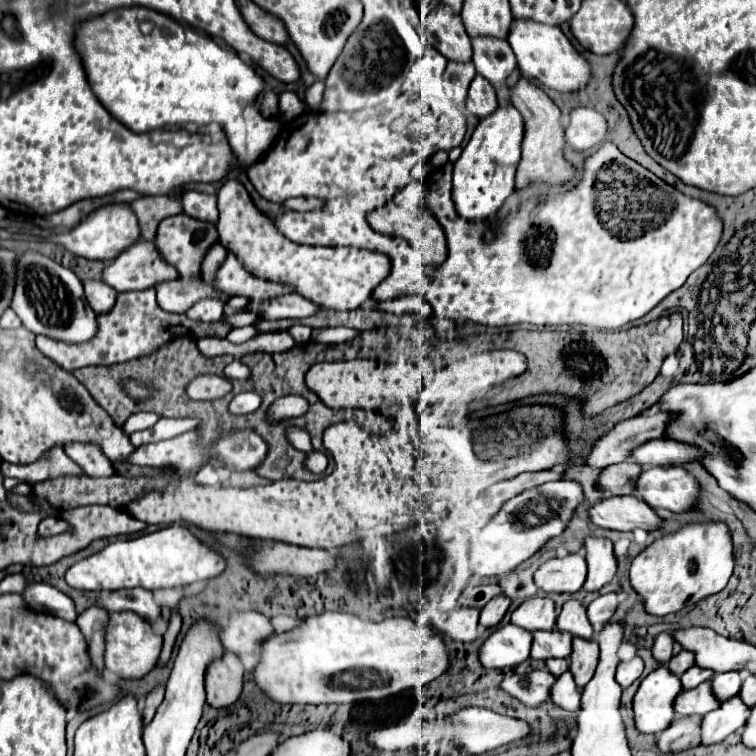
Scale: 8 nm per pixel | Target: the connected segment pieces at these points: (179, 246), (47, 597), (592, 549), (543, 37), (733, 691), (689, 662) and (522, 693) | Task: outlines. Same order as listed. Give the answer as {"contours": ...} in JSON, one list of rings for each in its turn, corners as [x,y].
{"contours":[[[[183,212],[161,220],[155,246],[161,252],[161,256],[179,270],[181,280],[171,280],[171,282],[163,282],[163,284],[155,286],[159,308],[163,308],[165,312],[185,314],[187,308],[191,308],[191,304],[197,304],[199,300],[205,300],[211,296],[215,296],[215,300],[229,302],[229,296],[223,296],[223,292],[215,292],[215,288],[211,288],[211,284],[205,284],[201,280],[201,262],[203,262],[207,250],[217,242],[219,242],[219,234],[215,232],[215,224],[211,224],[211,222],[193,220],[191,216],[187,216]]],[[[31,584],[23,592],[23,598],[27,606],[31,606],[31,610],[43,610],[53,616],[61,616],[63,620],[69,622],[77,620],[73,600],[49,584]]],[[[587,536],[585,550],[587,550],[589,572],[587,572],[587,580],[583,584],[583,590],[595,592],[615,576],[617,560],[613,556],[613,544],[609,538]]],[[[515,20],[507,40],[515,52],[517,66],[521,70],[521,74],[531,80],[537,80],[543,88],[551,88],[557,92],[579,92],[589,84],[591,66],[573,48],[573,44],[561,32],[559,26],[537,24],[531,20]]],[[[725,672],[725,674],[715,674],[711,678],[711,684],[713,684],[715,696],[723,702],[723,700],[739,694],[739,688],[743,684],[743,678],[741,678],[739,672]]],[[[681,650],[677,656],[673,656],[673,658],[667,662],[667,668],[669,668],[675,676],[681,676],[681,674],[683,674],[685,670],[689,670],[693,664],[695,664],[693,652]]],[[[533,670],[525,676],[521,674],[505,676],[501,688],[527,706],[539,706],[549,698],[549,688],[553,682],[555,676],[549,670]]]]}

